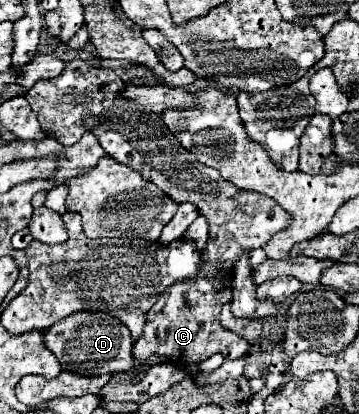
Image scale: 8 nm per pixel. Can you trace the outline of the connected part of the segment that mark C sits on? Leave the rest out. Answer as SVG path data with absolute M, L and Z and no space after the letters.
M69 61L59 77L37 81L25 99L31 109L37 111L45 135L61 145L75 145L85 133L81 119L87 113L97 115L101 125L93 133L109 157L159 185L177 205L183 201L193 203L209 223L209 241L203 249L199 273L195 273L191 281L175 283L159 295L159 301L147 313L141 337L133 343L133 369L147 371L153 365L147 359L153 355L165 357L169 363L179 363L179 367L201 363L215 353L221 353L225 359L239 359L249 351L249 343L219 325L221 307L231 301L235 257L263 247L277 231L289 225L291 217L273 199L239 191L235 185L229 185L217 169L199 163L199 159L167 131L159 115L147 113L137 101L119 99L123 87L125 83L113 69L95 69L85 61Z

